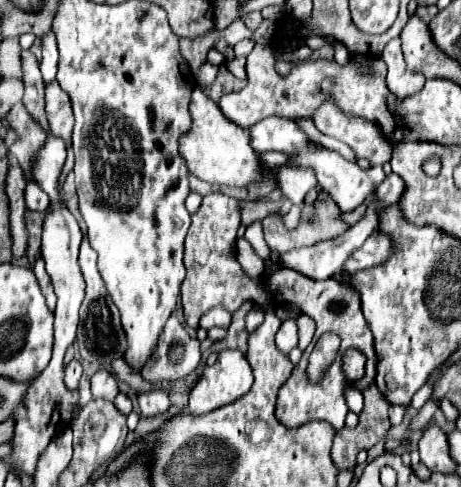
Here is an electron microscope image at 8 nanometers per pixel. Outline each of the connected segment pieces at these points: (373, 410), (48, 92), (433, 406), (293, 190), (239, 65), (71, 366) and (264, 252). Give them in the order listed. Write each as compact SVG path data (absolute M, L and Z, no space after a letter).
M373 386L373 400L365 400L365 408L359 414L359 426L355 430L337 432L331 454L339 470L355 466L359 450L369 450L387 436L387 430L391 428L387 408L389 402L385 402L385 396L377 390L377 386Z
M51 82L45 88L45 102L47 102L47 120L51 124L51 134L61 136L69 144L75 124L69 96L61 90L57 82Z
M435 398L435 400L429 400L429 402L425 402L425 406L419 410L419 414L413 418L413 422L411 422L411 428L413 430L417 430L417 428L425 428L429 422L431 422L431 418L433 418L433 414L439 410L439 400Z
M283 166L279 170L279 186L283 196L289 198L293 204L301 204L305 194L317 186L317 178L313 170L299 168L299 166Z
M235 57L233 60L227 61L228 70L237 78L241 80L247 79L246 76L246 58L245 57Z
M71 360L71 362L67 364L67 368L65 368L65 384L69 384L71 388L77 388L81 374L83 374L81 362L79 362L79 360Z
M259 220L253 222L251 226L247 226L245 238L249 240L249 244L253 246L253 250L255 250L261 258L267 258L267 256L269 256L271 250L269 250L269 246L267 246L265 238L263 238L263 228L261 228L261 222L259 222Z

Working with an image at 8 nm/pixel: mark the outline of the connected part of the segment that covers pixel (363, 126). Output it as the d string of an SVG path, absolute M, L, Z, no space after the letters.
M331 98L315 110L313 122L323 134L351 146L357 158L367 159L371 166L391 159L392 146L384 143L380 129L359 117L343 114Z

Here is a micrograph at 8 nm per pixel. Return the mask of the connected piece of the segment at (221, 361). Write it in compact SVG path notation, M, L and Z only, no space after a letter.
M221 350L217 362L213 366L205 368L203 376L199 378L199 382L191 390L187 412L195 414L195 416L207 414L215 408L221 408L221 406L231 404L237 398L245 396L251 390L251 386L253 386L253 372L251 372L251 366L249 366L247 358L239 350Z

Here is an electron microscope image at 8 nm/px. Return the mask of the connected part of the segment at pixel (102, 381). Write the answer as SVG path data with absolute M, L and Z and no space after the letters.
M99 370L93 374L91 378L91 394L93 398L105 398L105 400L113 400L117 396L117 382L113 378L111 372L107 370Z

